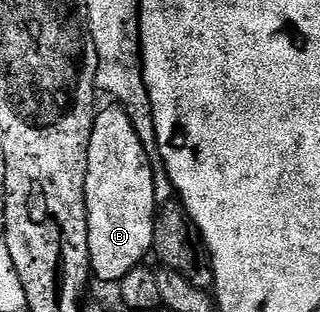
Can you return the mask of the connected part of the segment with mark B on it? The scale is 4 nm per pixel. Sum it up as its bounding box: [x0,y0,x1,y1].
[86,105,156,284]

